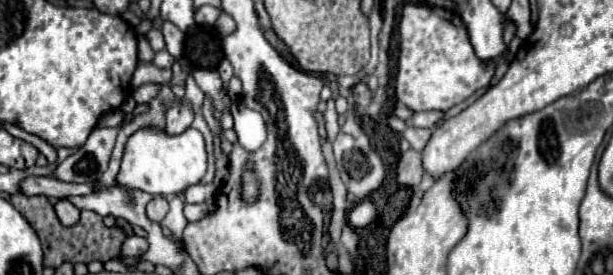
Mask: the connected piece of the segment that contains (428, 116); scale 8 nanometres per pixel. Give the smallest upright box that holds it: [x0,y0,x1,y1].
[405,111,443,127]

